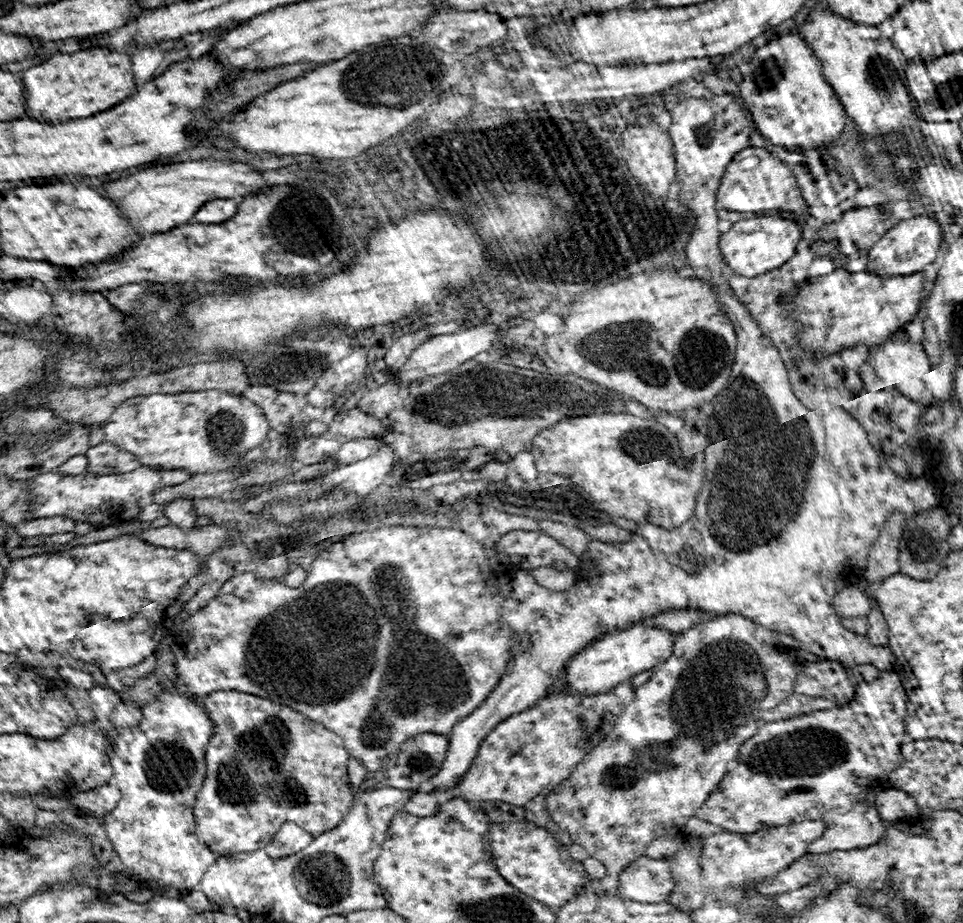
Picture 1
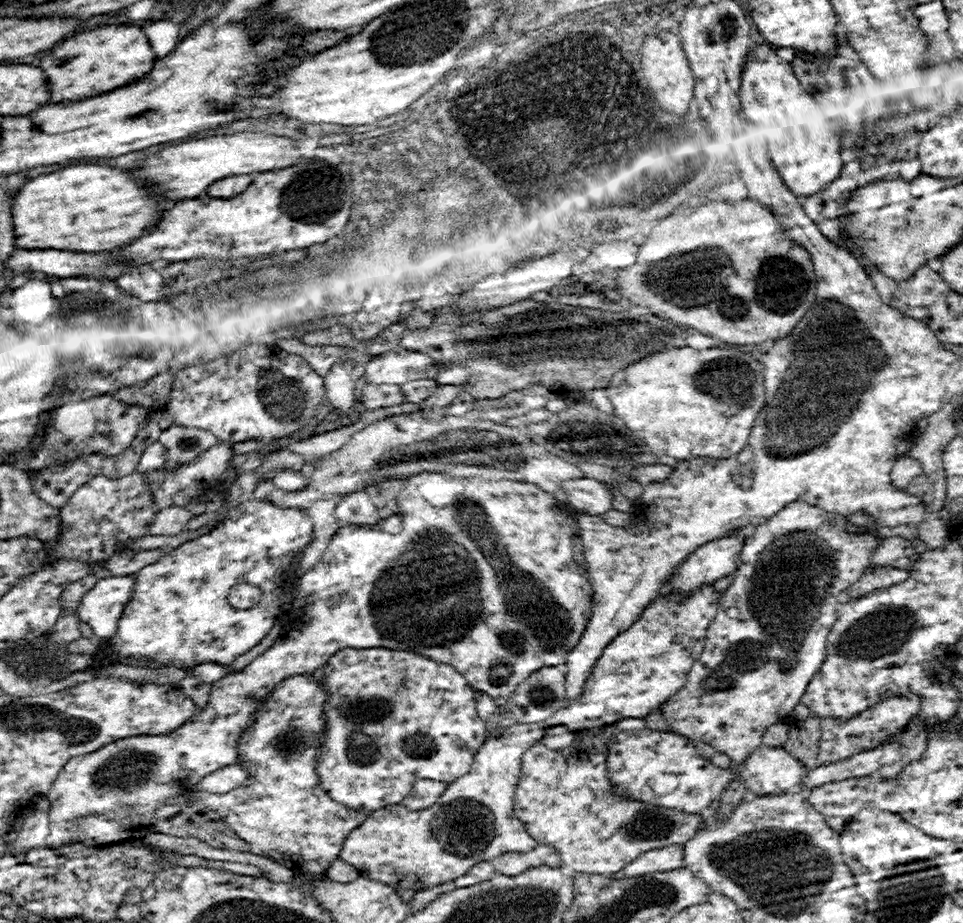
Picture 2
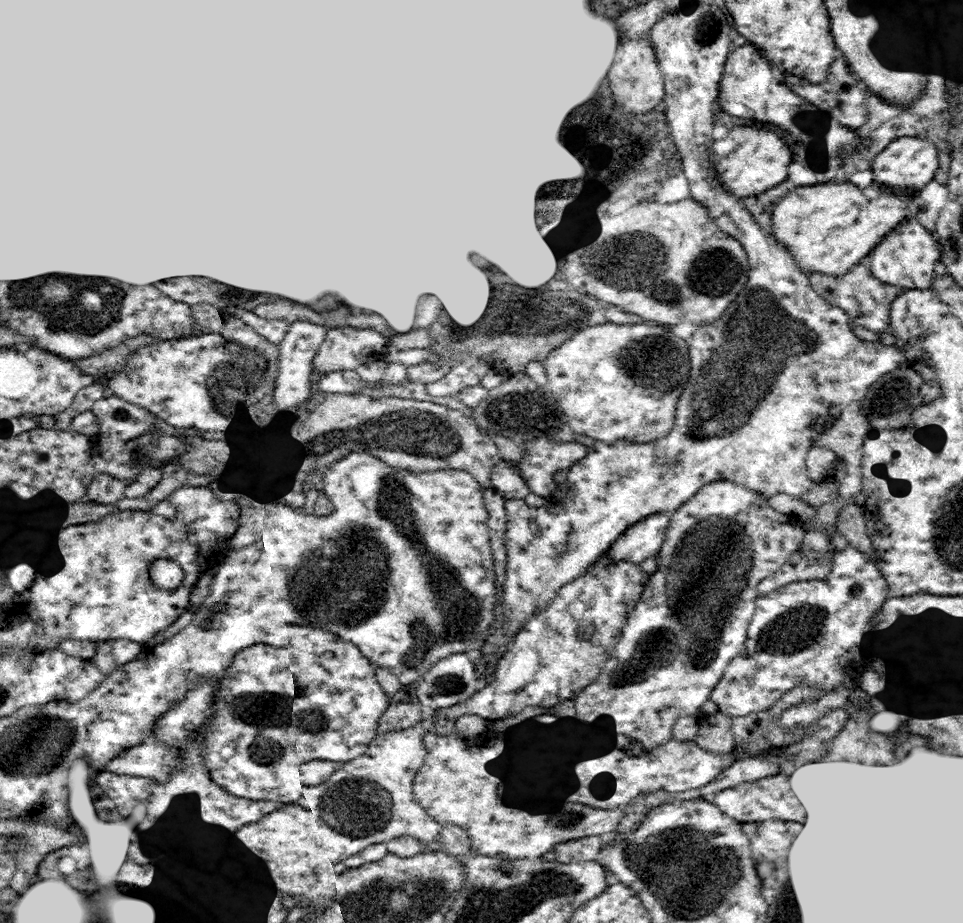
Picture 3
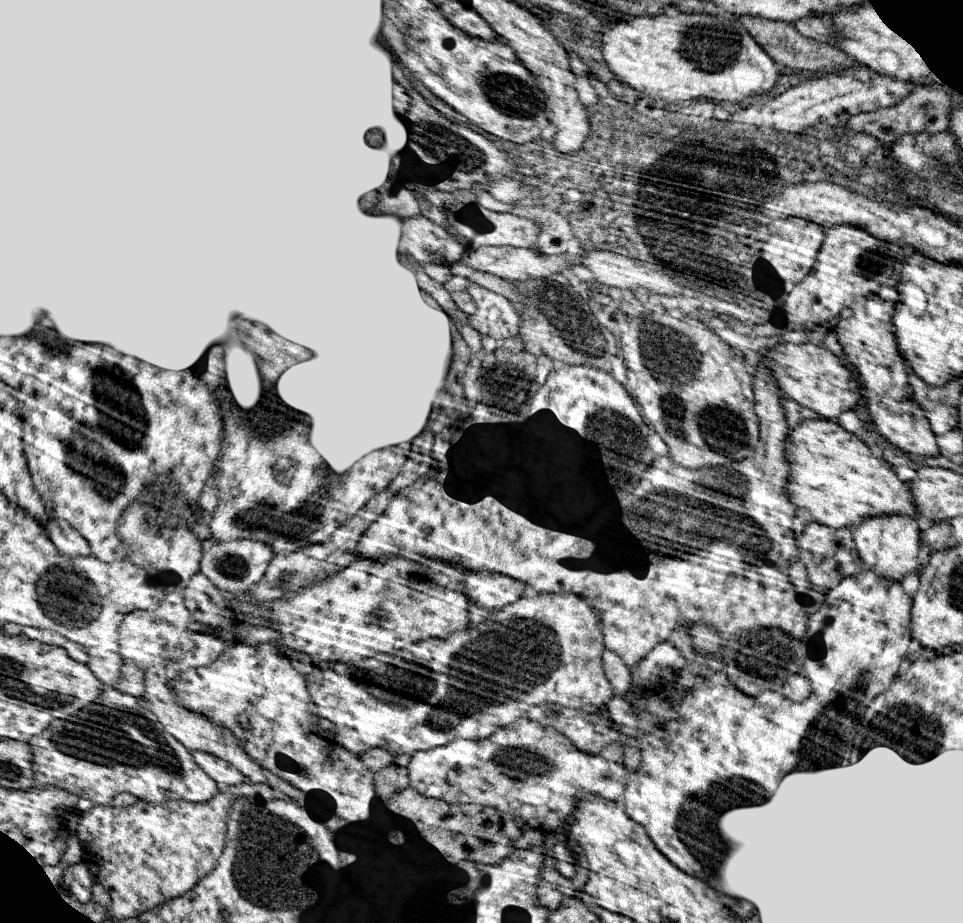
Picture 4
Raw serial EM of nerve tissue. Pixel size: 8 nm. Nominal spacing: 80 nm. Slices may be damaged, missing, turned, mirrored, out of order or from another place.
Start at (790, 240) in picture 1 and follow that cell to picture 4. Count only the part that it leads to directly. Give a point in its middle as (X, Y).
(816, 378)

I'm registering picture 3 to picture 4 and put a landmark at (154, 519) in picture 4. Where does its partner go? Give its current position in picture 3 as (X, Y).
(359, 708)

